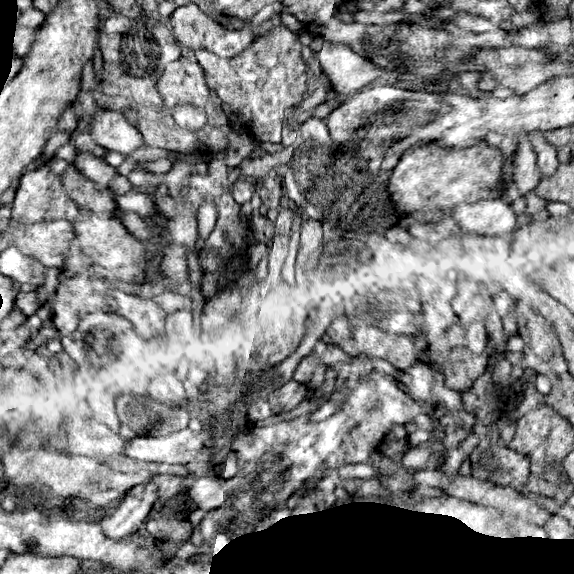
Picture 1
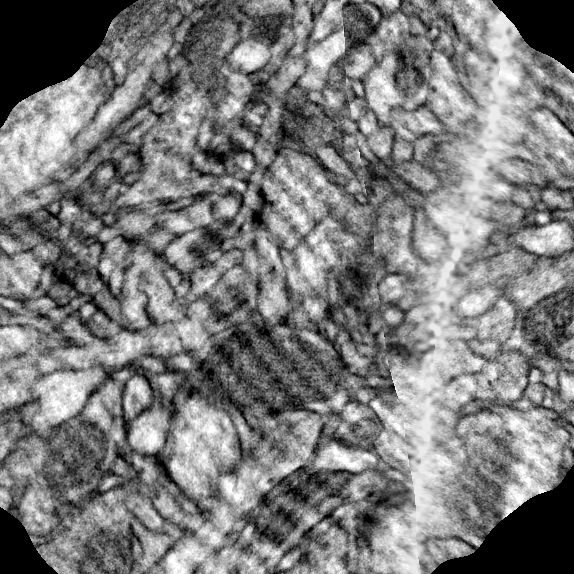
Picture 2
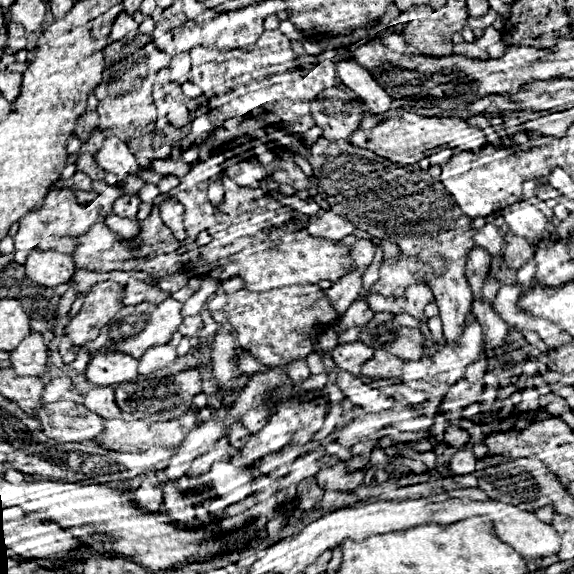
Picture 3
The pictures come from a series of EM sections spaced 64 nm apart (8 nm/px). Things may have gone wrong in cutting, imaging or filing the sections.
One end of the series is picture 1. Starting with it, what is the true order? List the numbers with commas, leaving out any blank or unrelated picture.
1, 2, 3

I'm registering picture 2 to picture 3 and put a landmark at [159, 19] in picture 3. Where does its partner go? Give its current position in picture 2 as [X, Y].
[529, 371]

